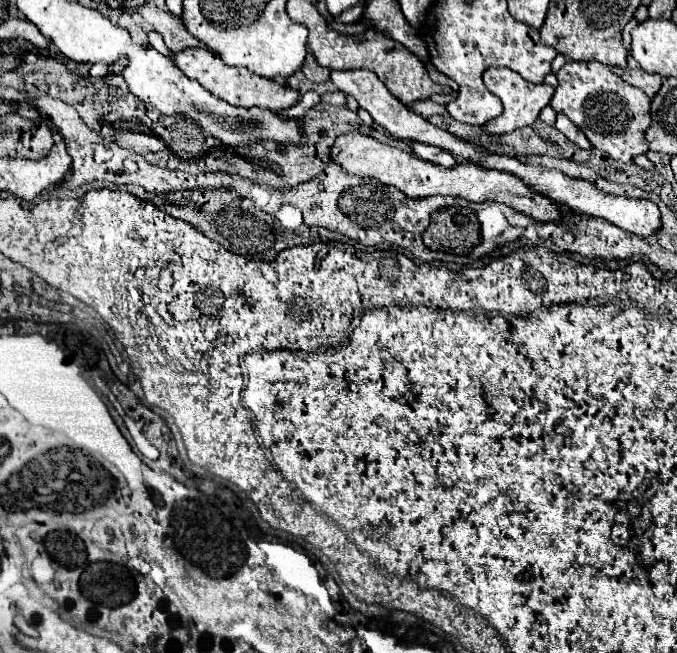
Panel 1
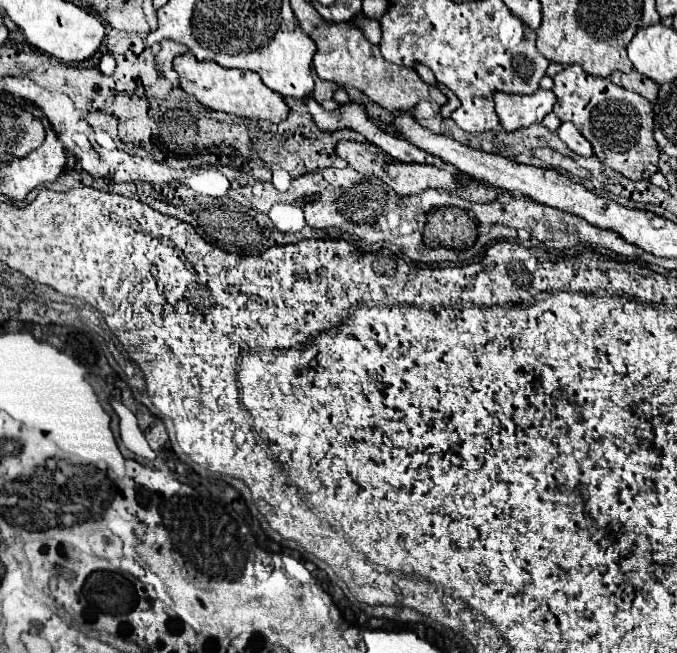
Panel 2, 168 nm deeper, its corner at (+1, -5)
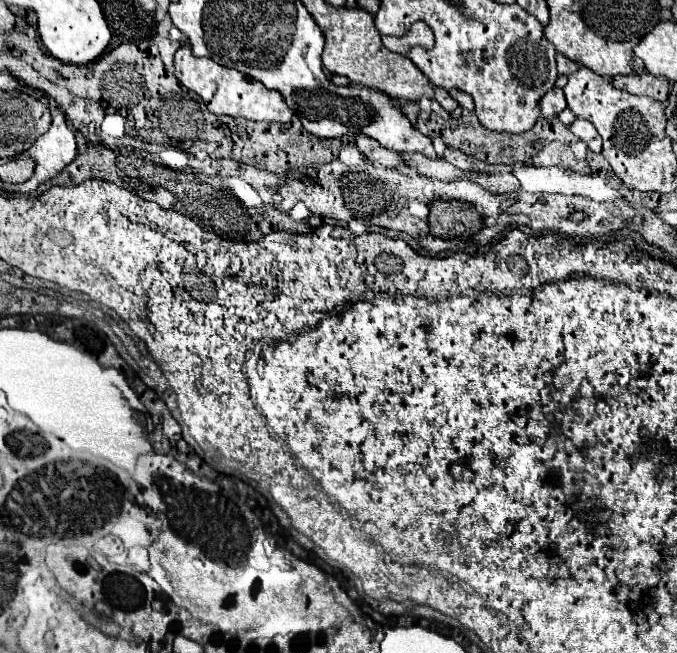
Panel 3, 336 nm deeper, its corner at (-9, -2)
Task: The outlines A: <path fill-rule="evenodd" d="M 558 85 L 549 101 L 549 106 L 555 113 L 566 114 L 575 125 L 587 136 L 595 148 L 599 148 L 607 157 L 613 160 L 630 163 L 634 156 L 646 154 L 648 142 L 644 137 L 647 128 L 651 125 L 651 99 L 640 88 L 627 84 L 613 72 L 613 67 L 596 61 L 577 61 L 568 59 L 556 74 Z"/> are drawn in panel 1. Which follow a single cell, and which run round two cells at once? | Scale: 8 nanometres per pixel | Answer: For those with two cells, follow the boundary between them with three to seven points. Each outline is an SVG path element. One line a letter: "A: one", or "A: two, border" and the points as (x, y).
A: one

